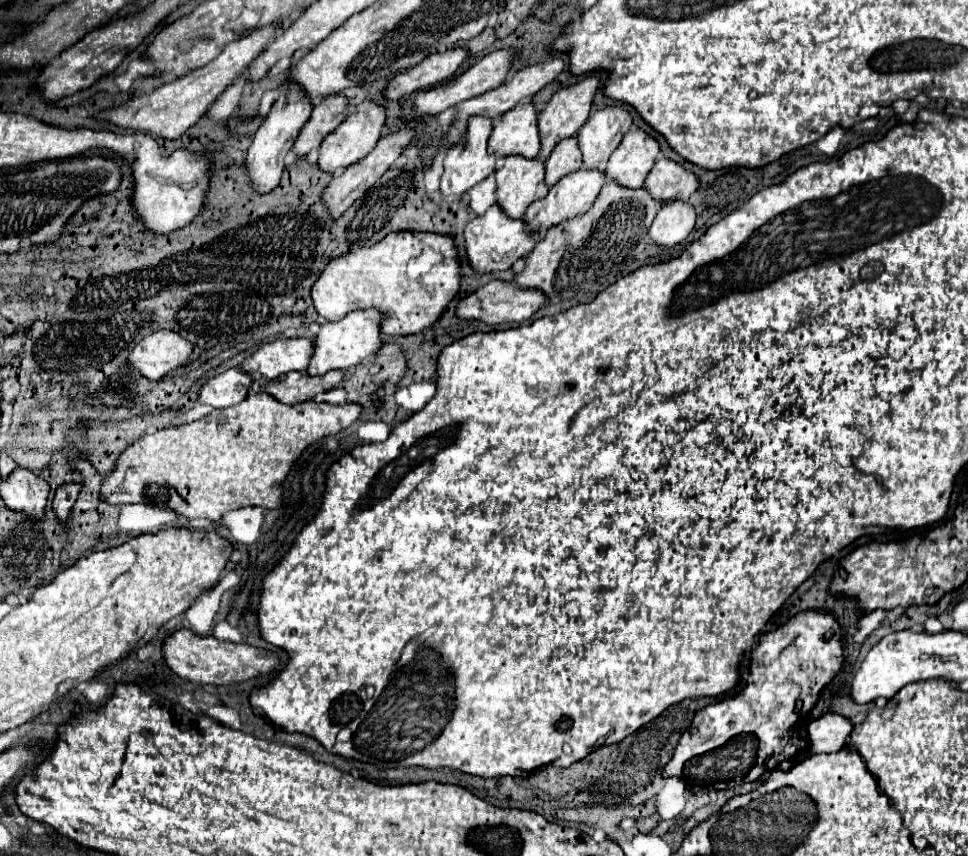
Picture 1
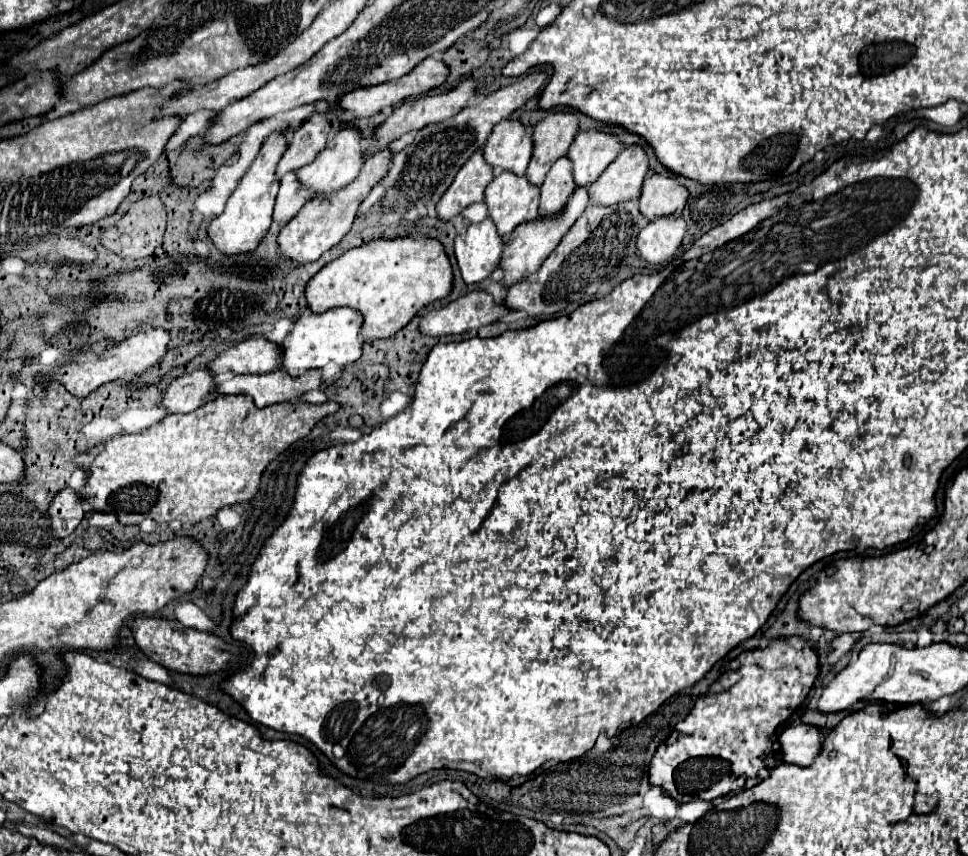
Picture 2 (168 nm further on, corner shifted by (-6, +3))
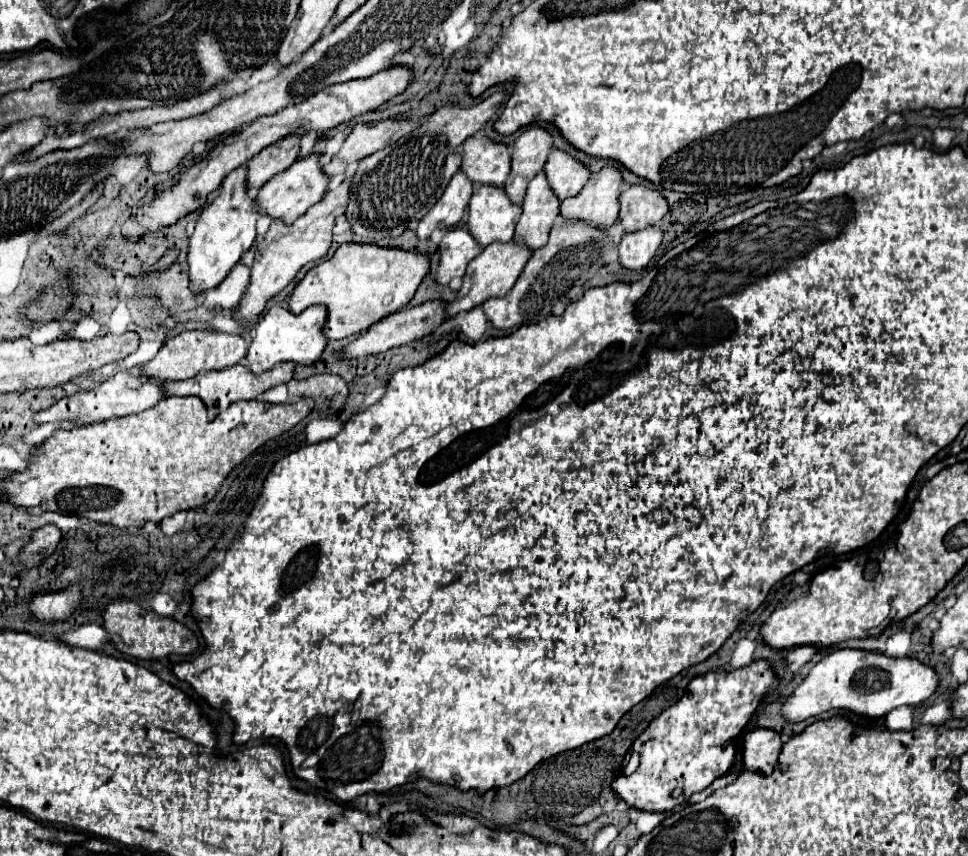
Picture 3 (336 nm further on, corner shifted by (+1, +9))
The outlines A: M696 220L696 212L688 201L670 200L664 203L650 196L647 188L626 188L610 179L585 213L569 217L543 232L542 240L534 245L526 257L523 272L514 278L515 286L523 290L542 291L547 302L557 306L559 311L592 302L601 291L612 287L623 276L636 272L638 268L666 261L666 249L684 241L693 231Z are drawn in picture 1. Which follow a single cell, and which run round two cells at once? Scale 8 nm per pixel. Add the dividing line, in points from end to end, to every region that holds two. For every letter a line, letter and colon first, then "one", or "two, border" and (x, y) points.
A: two, border (664, 203), (653, 217), (652, 223), (648, 227), (648, 235), (659, 246), (667, 248)

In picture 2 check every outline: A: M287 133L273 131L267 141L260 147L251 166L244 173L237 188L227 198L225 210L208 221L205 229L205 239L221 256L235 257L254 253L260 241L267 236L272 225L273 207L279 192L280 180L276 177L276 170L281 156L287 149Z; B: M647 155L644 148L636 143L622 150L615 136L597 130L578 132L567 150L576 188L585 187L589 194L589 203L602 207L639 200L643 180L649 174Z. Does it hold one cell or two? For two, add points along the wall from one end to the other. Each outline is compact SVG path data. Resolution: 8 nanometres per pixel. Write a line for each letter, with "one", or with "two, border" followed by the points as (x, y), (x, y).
A: one
B: two, border (621, 149), (598, 177), (585, 187)

